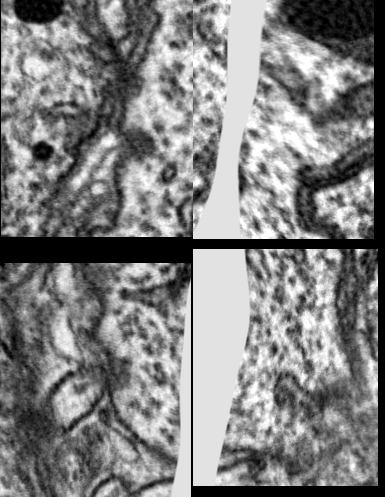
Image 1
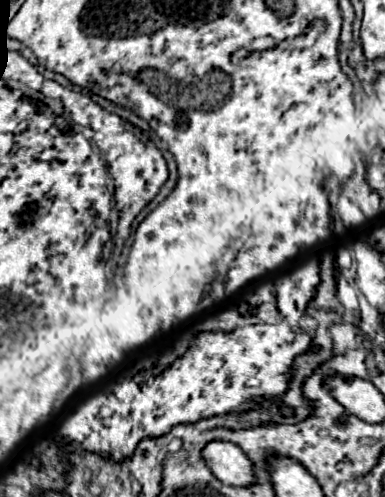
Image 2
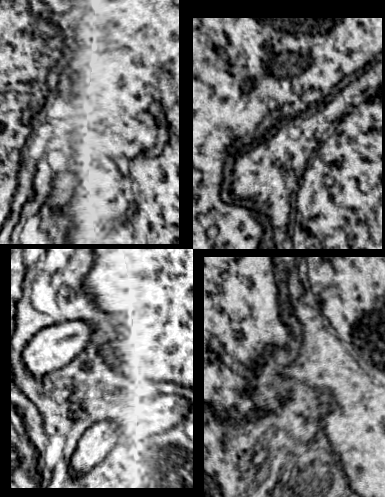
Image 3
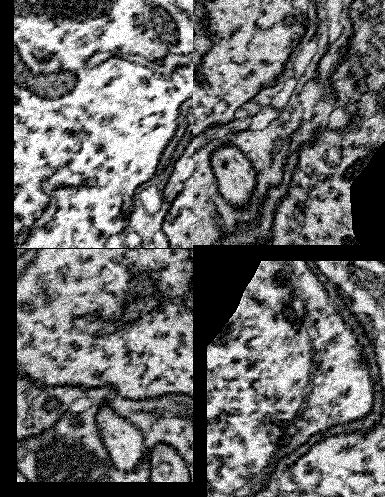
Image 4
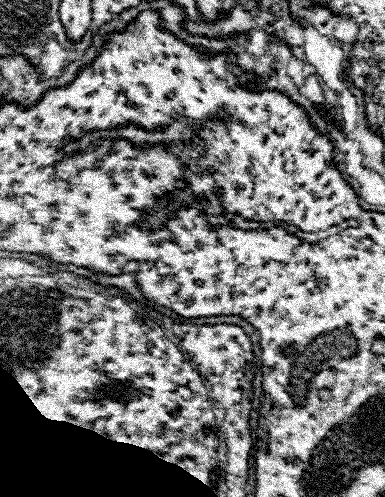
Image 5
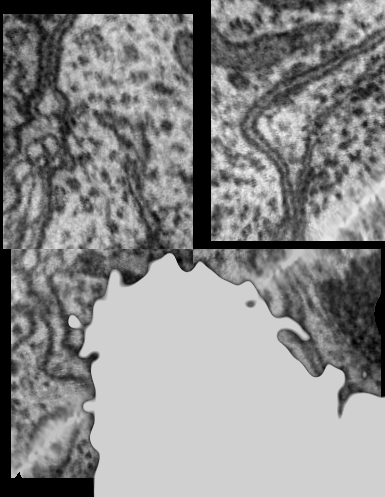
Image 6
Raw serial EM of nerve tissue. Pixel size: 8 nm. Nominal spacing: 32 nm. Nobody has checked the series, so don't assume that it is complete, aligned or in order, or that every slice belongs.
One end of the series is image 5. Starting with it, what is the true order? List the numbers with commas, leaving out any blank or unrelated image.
5, 2, 6, 4, 1, 3

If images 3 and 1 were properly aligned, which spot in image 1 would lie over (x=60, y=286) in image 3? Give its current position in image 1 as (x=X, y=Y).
(x=80, y=331)

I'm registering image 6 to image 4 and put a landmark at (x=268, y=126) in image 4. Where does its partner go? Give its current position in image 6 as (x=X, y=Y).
(x=21, y=257)

